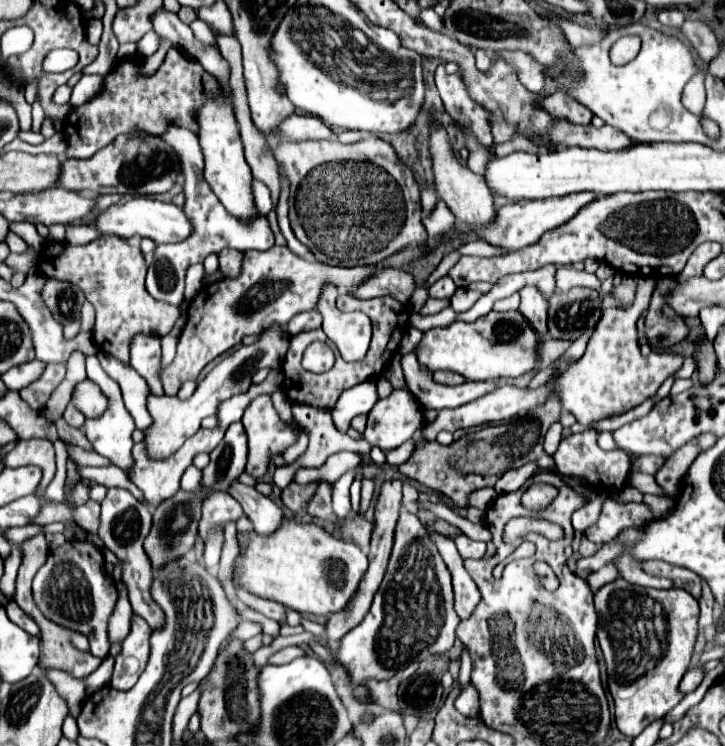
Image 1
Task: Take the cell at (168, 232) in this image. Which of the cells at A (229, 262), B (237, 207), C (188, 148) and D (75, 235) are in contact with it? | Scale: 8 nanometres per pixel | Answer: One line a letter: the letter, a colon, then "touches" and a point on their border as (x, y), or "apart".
A: apart
B: apart
C: touches (190, 232)
D: touches (98, 230)

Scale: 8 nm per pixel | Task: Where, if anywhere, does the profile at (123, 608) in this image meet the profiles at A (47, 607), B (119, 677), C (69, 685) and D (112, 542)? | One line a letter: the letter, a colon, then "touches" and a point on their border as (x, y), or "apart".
A: touches (110, 616)
B: touches (130, 627)
C: apart
D: touches (128, 598)

